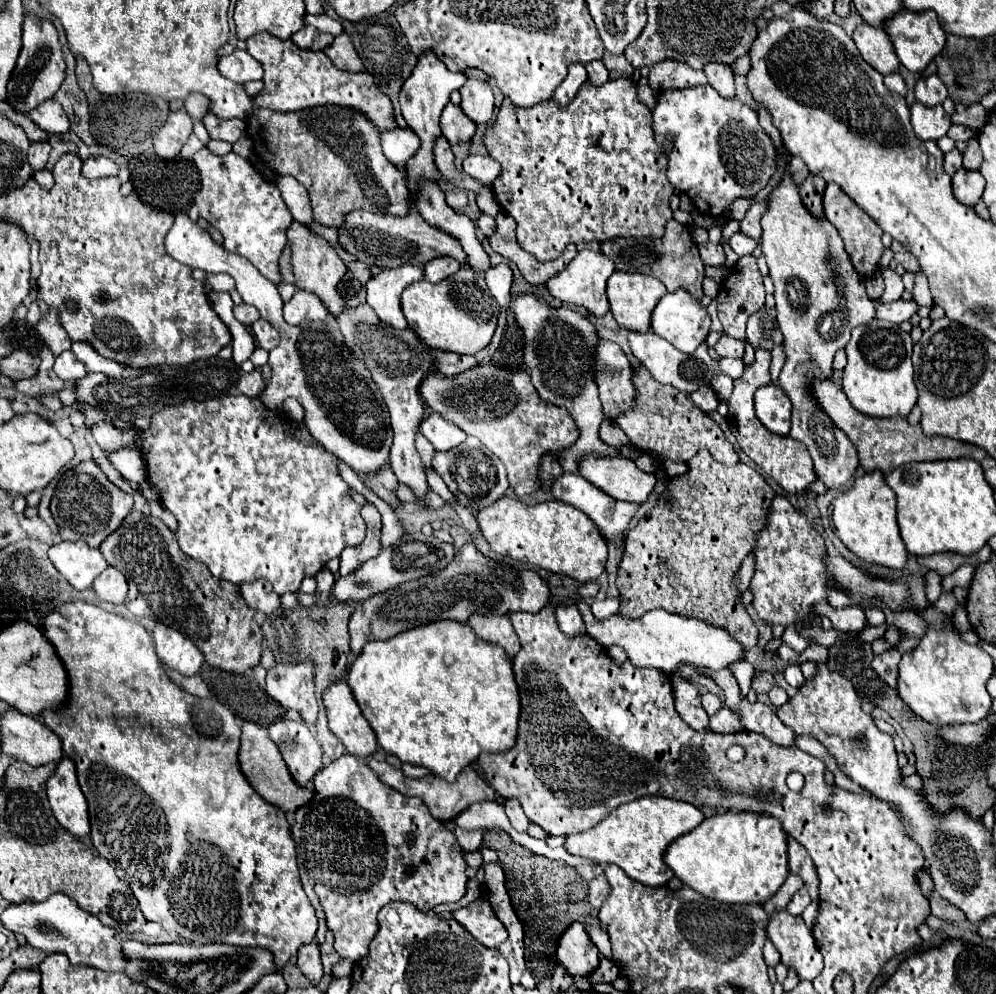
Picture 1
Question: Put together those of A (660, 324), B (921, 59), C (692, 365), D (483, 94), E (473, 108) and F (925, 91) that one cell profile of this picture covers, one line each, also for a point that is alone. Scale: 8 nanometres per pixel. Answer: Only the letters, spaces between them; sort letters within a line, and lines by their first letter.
A
B
C
D E
F

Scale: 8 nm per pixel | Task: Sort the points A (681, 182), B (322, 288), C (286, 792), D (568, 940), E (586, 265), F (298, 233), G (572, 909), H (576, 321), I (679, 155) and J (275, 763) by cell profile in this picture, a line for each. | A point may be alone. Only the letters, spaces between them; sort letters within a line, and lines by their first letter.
A I
B F
C J
D
E
G
H

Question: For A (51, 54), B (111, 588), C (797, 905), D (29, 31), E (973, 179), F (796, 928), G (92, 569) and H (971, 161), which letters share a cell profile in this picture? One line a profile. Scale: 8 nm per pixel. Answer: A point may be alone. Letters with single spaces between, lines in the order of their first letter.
A D
B
C
E
F
G
H

